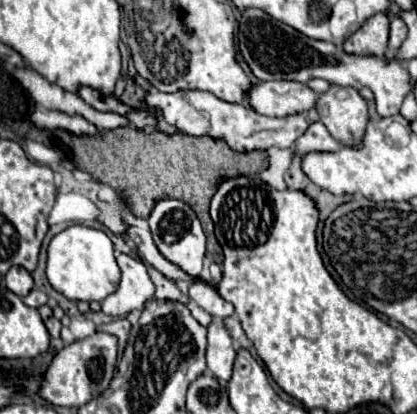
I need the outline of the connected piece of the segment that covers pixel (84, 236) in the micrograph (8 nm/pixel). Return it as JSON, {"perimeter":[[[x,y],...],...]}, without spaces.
{"perimeter":[[[74,224],[50,240],[46,276],[52,288],[68,300],[102,302],[106,296],[116,292],[120,282],[120,268],[114,260],[114,246],[102,230]]]}

